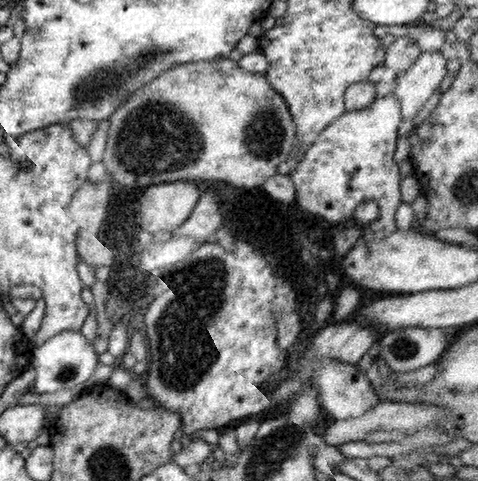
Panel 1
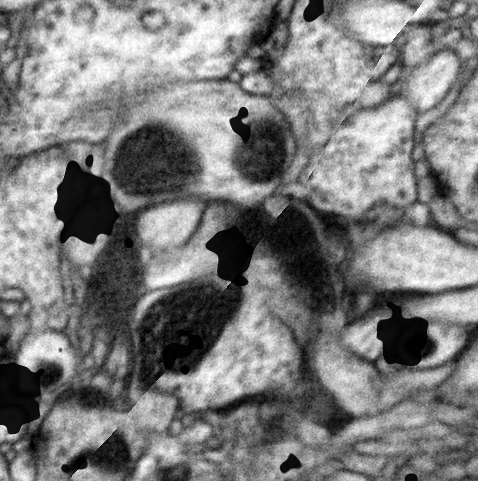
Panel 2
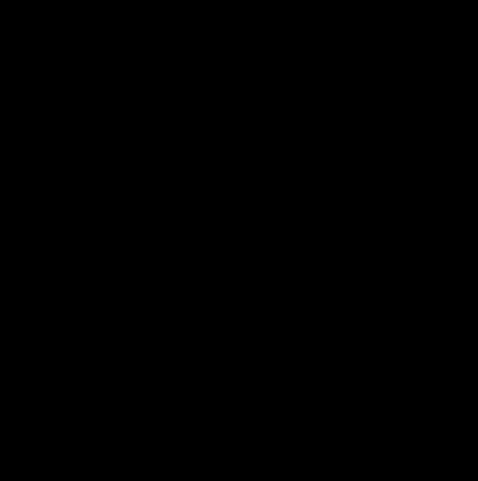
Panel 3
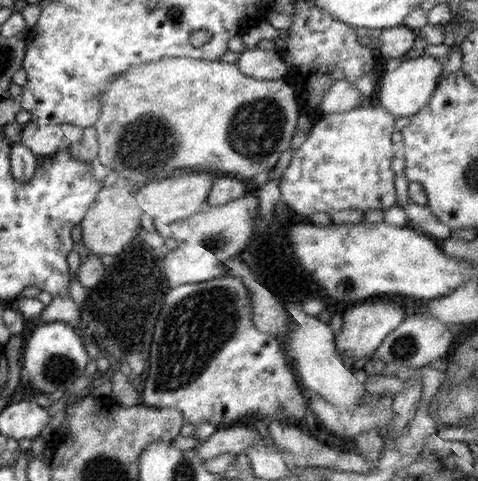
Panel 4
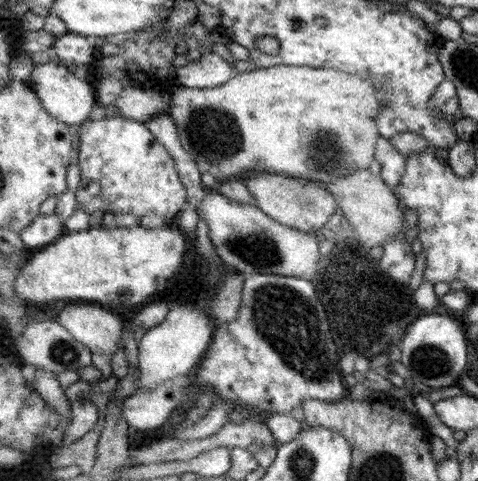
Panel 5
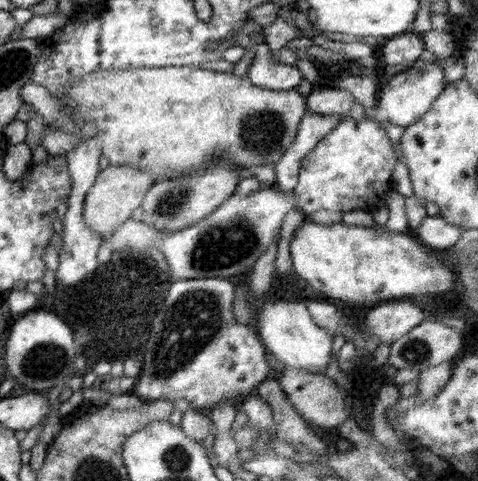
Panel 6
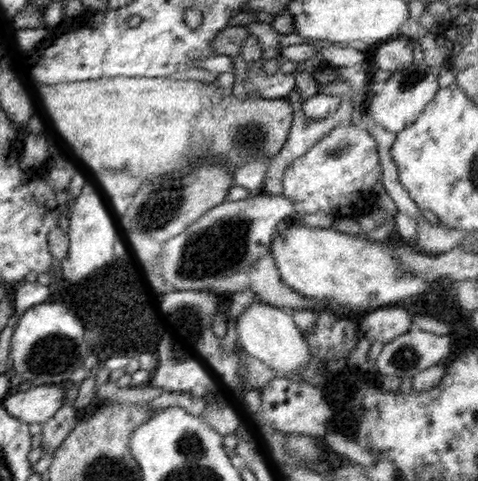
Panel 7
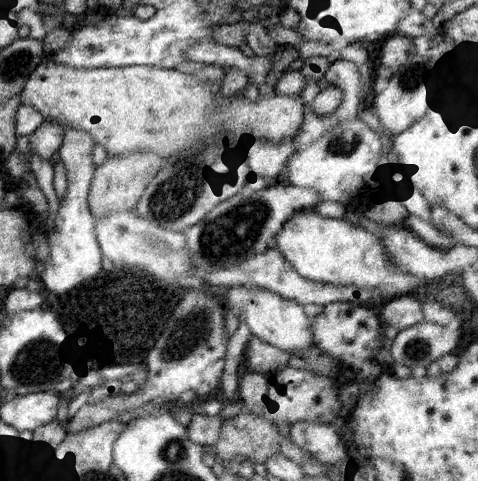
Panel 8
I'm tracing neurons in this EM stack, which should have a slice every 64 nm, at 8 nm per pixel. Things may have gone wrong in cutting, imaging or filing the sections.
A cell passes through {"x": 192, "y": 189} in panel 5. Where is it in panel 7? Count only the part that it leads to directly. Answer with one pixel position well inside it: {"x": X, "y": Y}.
{"x": 304, "y": 134}

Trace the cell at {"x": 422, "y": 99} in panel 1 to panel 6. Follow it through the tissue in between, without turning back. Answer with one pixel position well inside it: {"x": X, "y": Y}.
{"x": 412, "y": 94}

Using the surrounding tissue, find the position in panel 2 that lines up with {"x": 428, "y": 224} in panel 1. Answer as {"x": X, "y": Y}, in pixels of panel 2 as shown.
{"x": 445, "y": 223}

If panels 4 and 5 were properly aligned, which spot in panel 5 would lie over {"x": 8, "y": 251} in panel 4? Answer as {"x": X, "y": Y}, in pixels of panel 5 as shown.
{"x": 477, "y": 244}

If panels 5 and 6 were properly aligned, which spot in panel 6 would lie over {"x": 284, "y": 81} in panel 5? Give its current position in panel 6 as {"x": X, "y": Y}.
{"x": 193, "y": 81}

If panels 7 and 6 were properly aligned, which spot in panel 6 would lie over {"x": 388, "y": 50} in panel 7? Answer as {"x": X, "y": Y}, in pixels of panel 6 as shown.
{"x": 394, "y": 46}

